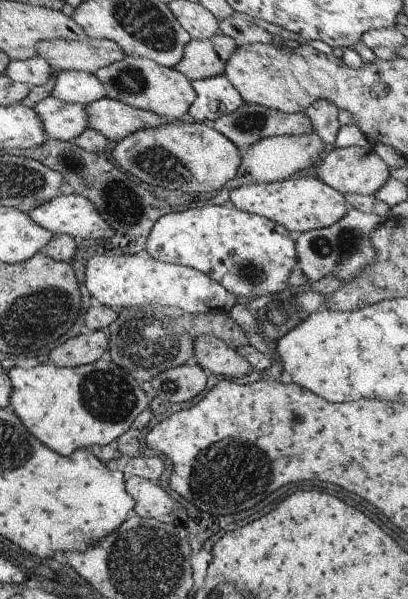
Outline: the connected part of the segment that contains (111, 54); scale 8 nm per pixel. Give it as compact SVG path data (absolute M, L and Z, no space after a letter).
M109 39L50 40L38 43L39 53L57 72L78 70L90 72L105 68L126 57L123 49Z

